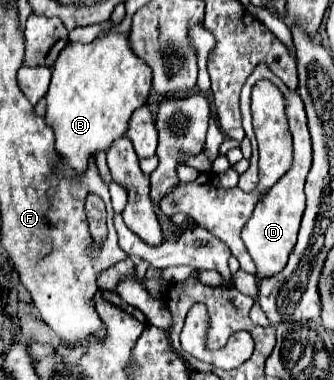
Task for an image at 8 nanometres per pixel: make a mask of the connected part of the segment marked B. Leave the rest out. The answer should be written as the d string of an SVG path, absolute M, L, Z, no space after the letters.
M109 32L105 38L95 38L91 44L67 44L61 54L57 56L57 62L51 68L53 78L47 92L47 110L45 110L45 122L55 132L55 150L65 160L69 168L73 168L75 174L83 174L89 166L89 160L97 156L97 152L107 152L111 144L121 138L127 128L131 114L145 104L151 90L151 70L129 50L127 34Z

